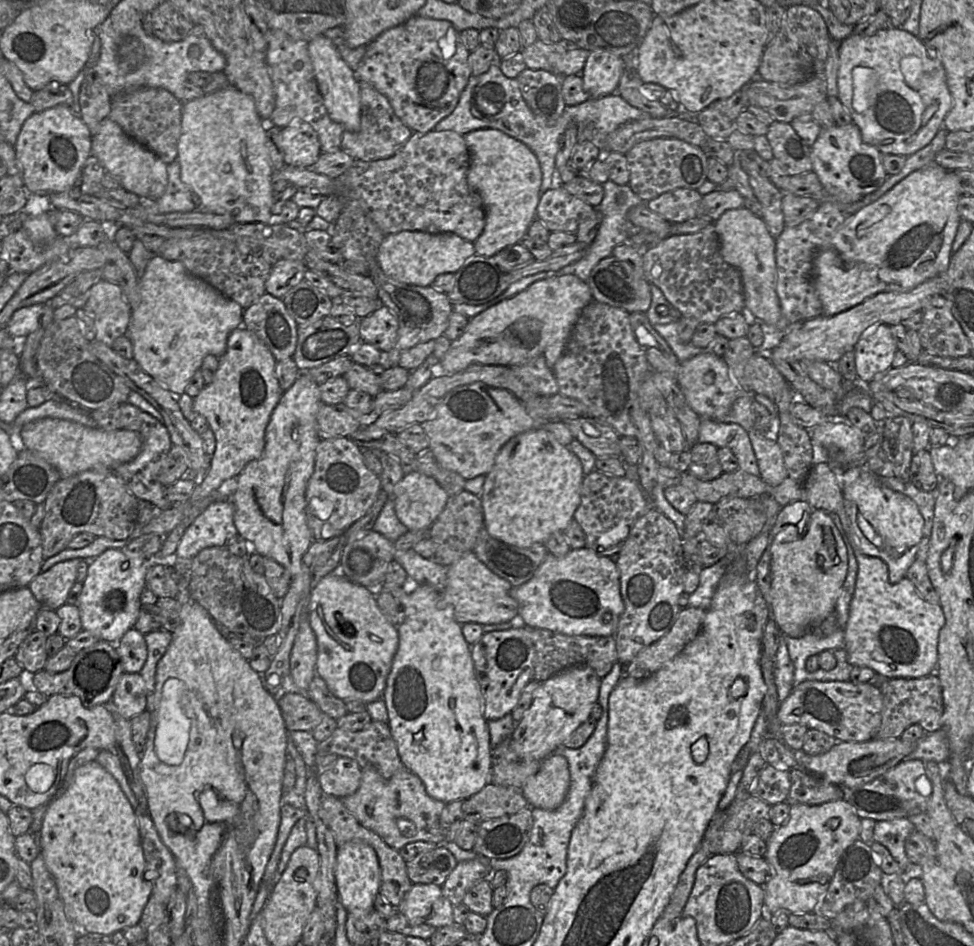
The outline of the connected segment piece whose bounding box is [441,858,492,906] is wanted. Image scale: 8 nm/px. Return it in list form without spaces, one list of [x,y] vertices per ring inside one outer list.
[[[478,858],[457,863],[441,886],[444,896],[456,906],[462,903],[467,891],[479,880],[489,878],[492,869],[489,864],[481,862]]]

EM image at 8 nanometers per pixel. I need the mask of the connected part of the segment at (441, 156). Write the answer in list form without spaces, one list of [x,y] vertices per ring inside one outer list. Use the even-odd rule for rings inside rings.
[[[432,130],[425,133],[413,132],[405,145],[389,158],[372,161],[354,159],[352,166],[335,179],[319,174],[313,169],[286,164],[280,171],[273,170],[273,173],[280,172],[290,184],[297,188],[312,189],[313,193],[320,195],[333,193],[333,184],[339,179],[344,186],[343,204],[346,200],[358,200],[385,235],[404,230],[428,233],[452,232],[474,243],[484,230],[485,210],[479,193],[467,182],[469,166],[470,153],[464,136],[451,130]]]

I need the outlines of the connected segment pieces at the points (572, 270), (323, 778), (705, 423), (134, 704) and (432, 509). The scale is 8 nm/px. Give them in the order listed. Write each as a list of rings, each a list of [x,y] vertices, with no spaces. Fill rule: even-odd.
[[[607,180],[604,184],[602,184],[604,188],[604,196],[600,205],[596,208],[598,211],[601,222],[596,234],[595,239],[590,244],[587,254],[580,259],[579,261],[567,265],[560,269],[559,271],[555,271],[556,276],[563,276],[563,275],[575,275],[579,279],[584,282],[588,281],[590,273],[595,265],[602,259],[612,256],[612,251],[617,245],[630,243],[631,234],[634,231],[643,231],[641,228],[635,227],[627,217],[628,211],[630,208],[634,206],[638,206],[643,202],[631,189],[631,187],[627,185],[618,185],[614,182]],[[617,194],[623,194],[625,196],[625,203],[620,205],[616,202]]]
[[[339,756],[334,763],[317,774],[324,794],[344,798],[359,788],[362,771],[357,761]]]
[[[701,419],[697,443],[710,443],[717,448],[729,448],[734,453],[740,470],[754,476],[760,475],[749,435],[739,424]]]
[[[124,672],[111,699],[116,711],[130,720],[146,710],[146,702],[146,685],[141,674]]]
[[[413,470],[405,472],[393,495],[396,516],[408,530],[428,529],[449,498],[435,479]]]

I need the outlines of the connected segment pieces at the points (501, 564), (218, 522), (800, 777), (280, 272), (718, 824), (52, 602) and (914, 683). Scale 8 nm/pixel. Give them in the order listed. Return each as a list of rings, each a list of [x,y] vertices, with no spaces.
[[[483,526],[473,549],[477,558],[512,586],[528,582],[548,553],[543,543],[527,548],[515,547],[491,537]]]
[[[231,498],[211,502],[186,528],[177,546],[174,570],[181,580],[189,580],[194,557],[204,548],[226,546],[232,536],[237,534],[234,524],[234,506]]]
[[[801,766],[789,770],[790,791],[787,802],[820,805],[844,798],[844,788],[804,770]]]
[[[281,259],[271,269],[265,283],[266,292],[283,299],[287,292],[304,280],[308,268],[301,261]]]
[[[750,795],[744,801],[732,801],[726,809],[719,810],[704,833],[703,839],[707,842],[710,855],[735,854],[741,850],[743,839],[753,833],[754,824],[760,819],[770,819],[770,809],[770,804],[755,795]]]
[[[80,558],[56,563],[35,576],[28,587],[42,608],[57,610],[66,604],[67,596],[76,582]]]
[[[936,673],[920,678],[891,678],[880,687],[883,709],[880,728],[873,739],[900,738],[911,724],[918,724],[926,732],[942,728],[943,699],[942,689]]]

